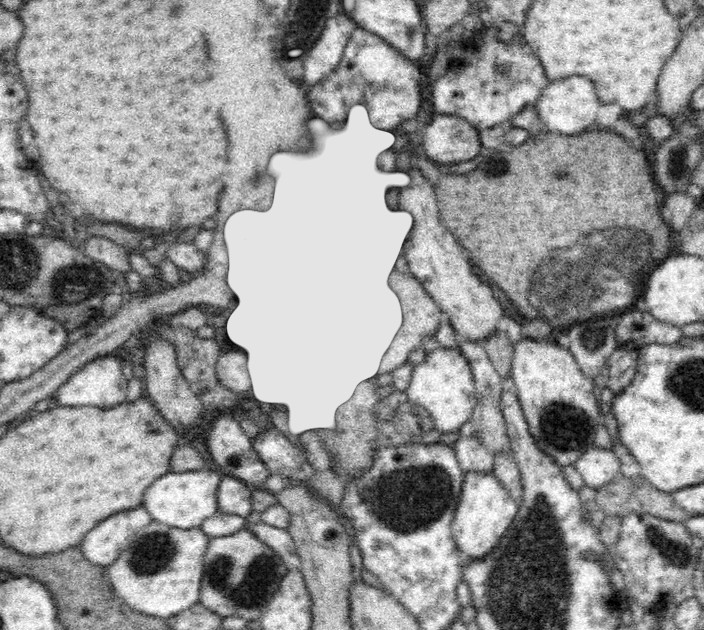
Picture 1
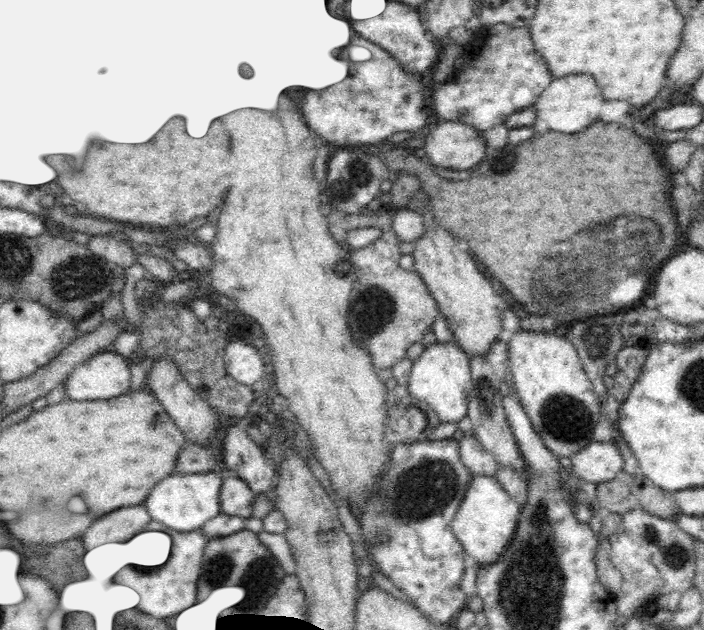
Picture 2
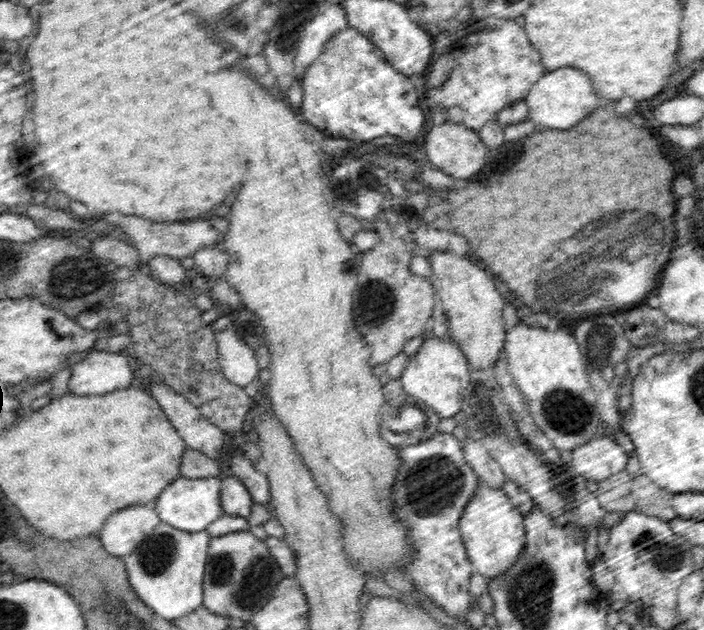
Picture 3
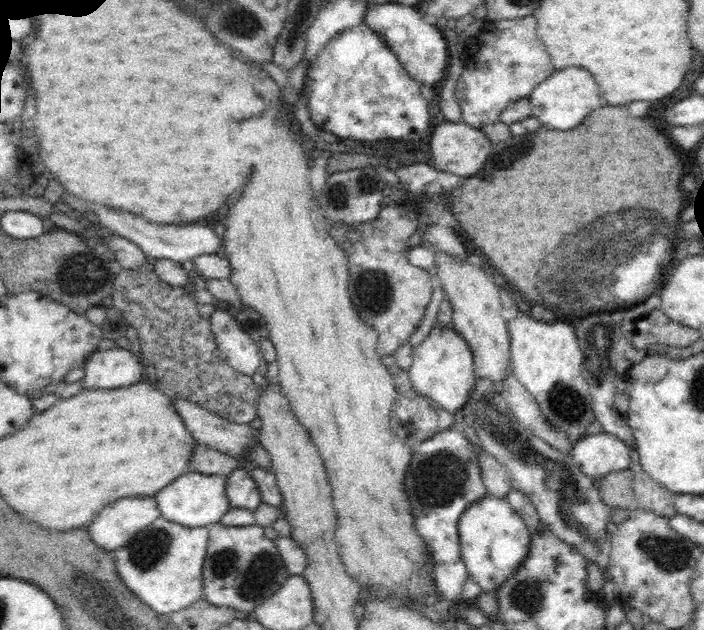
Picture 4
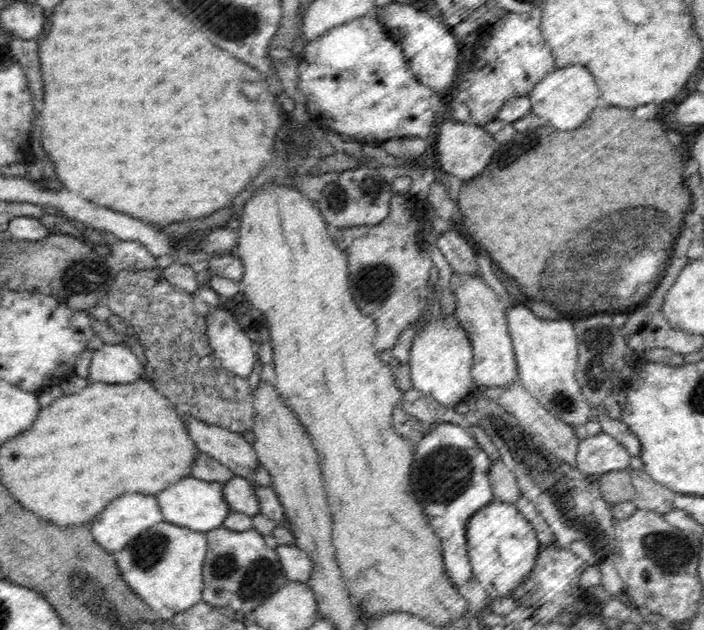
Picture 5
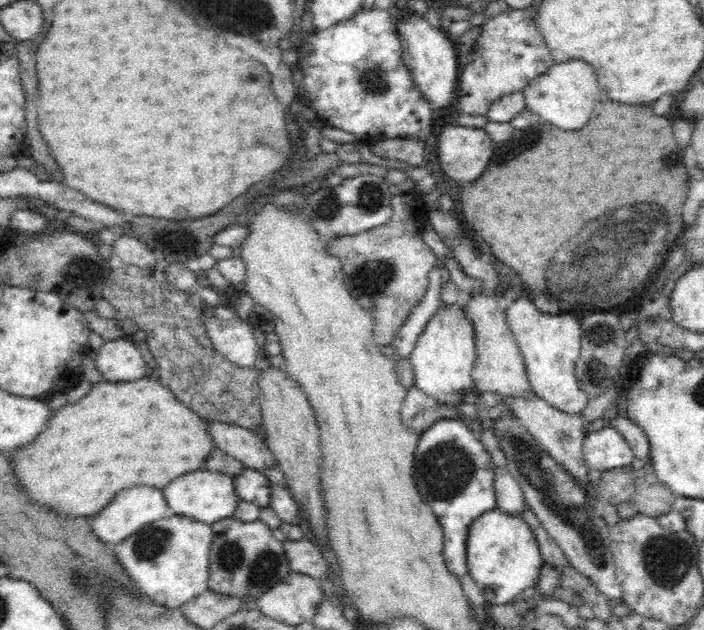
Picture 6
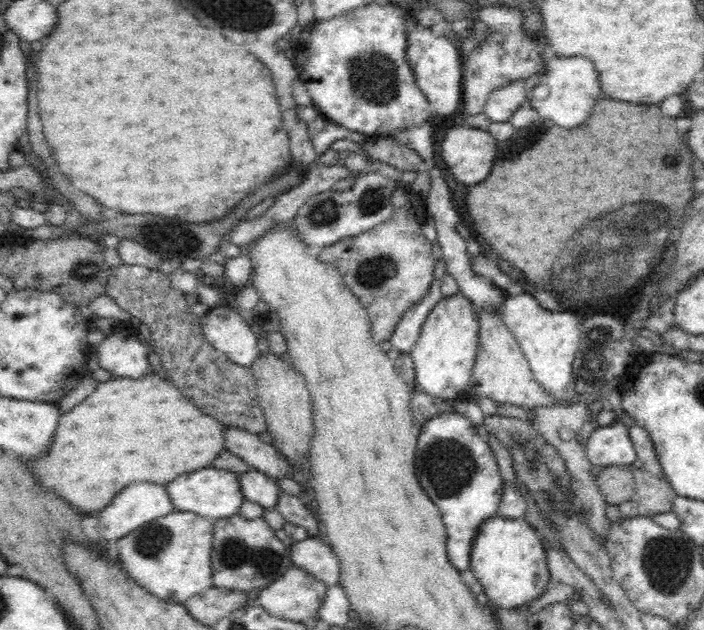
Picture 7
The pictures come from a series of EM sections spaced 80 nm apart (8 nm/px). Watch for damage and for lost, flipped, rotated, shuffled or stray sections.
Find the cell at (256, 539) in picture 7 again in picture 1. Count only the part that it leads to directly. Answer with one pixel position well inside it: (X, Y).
(241, 573)

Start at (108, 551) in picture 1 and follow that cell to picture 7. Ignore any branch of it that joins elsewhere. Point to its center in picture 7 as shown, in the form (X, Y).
(132, 508)

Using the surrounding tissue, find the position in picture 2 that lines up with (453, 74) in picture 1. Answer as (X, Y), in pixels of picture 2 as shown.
(454, 81)

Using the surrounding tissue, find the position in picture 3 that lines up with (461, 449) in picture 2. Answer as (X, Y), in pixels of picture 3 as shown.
(458, 449)

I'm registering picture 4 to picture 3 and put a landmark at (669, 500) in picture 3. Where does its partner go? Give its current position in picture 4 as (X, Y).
(671, 499)

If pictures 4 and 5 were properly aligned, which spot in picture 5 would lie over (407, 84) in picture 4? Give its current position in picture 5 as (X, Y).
(411, 82)

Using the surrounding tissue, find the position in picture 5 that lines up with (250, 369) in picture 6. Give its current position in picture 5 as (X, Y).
(244, 376)

